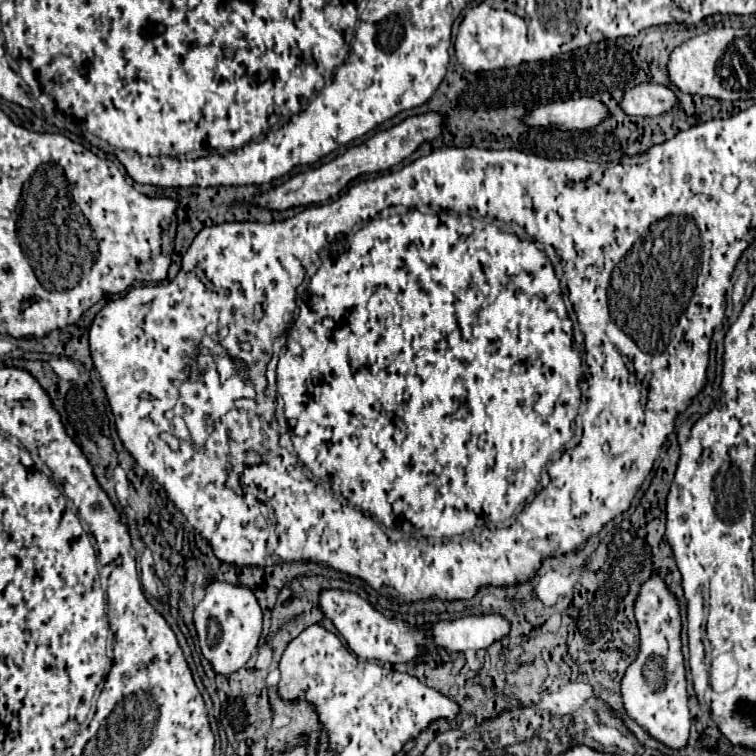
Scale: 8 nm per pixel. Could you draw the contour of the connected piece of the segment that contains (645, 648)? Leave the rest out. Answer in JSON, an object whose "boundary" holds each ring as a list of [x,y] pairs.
{"boundary":[[[660,577],[642,585],[636,599],[636,619],[640,627],[640,651],[620,681],[620,695],[626,715],[650,737],[670,749],[684,749],[690,735],[690,713],[686,693],[686,669],[680,643],[680,611],[674,595]]]}

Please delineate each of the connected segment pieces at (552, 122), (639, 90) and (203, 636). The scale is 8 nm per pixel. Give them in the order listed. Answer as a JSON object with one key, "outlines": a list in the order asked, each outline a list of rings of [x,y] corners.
{"outlines":[[[[580,97],[540,105],[526,117],[526,123],[556,129],[592,129],[608,117],[610,111],[602,101],[592,97]]],[[[640,83],[634,89],[624,93],[622,109],[628,115],[642,115],[642,117],[658,117],[678,105],[674,91],[666,85],[656,83]]],[[[214,581],[206,587],[206,597],[194,609],[194,627],[202,655],[210,661],[218,675],[236,673],[256,651],[262,633],[262,609],[250,589]]]]}

